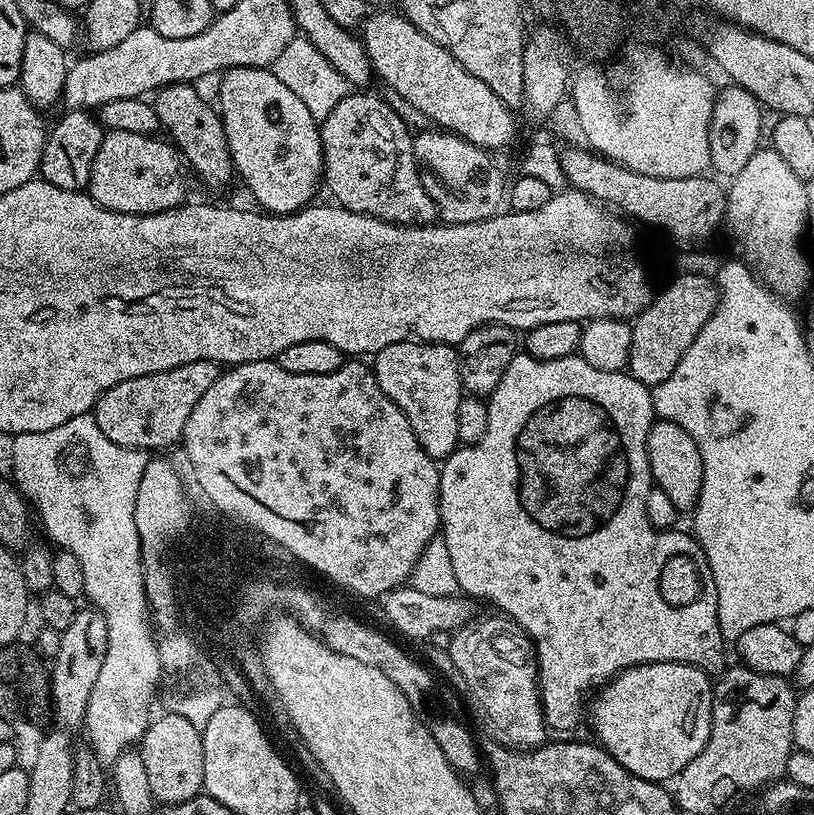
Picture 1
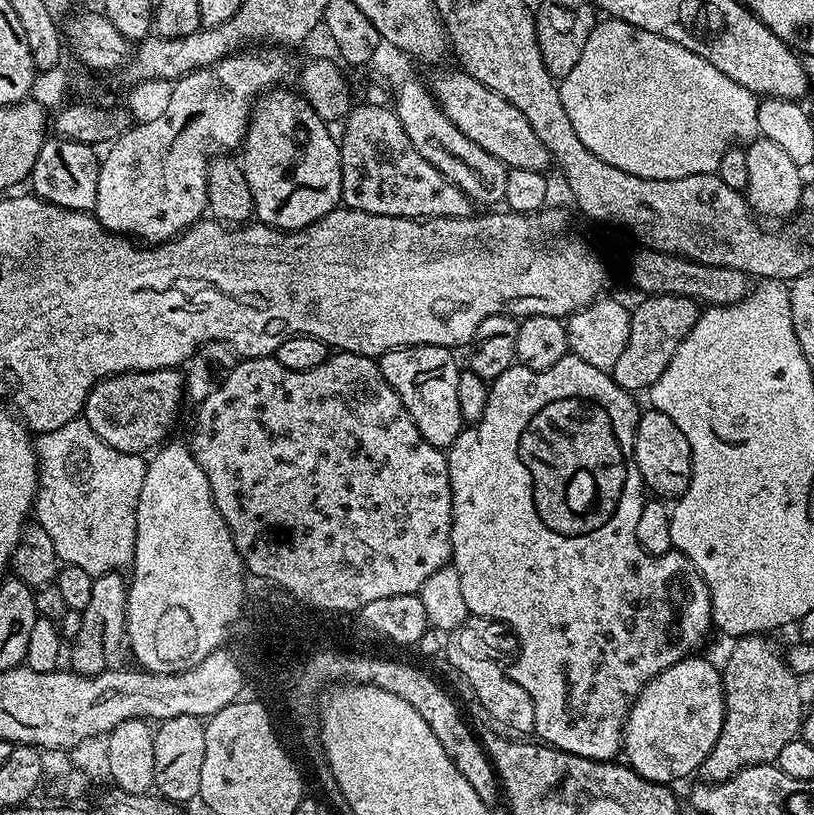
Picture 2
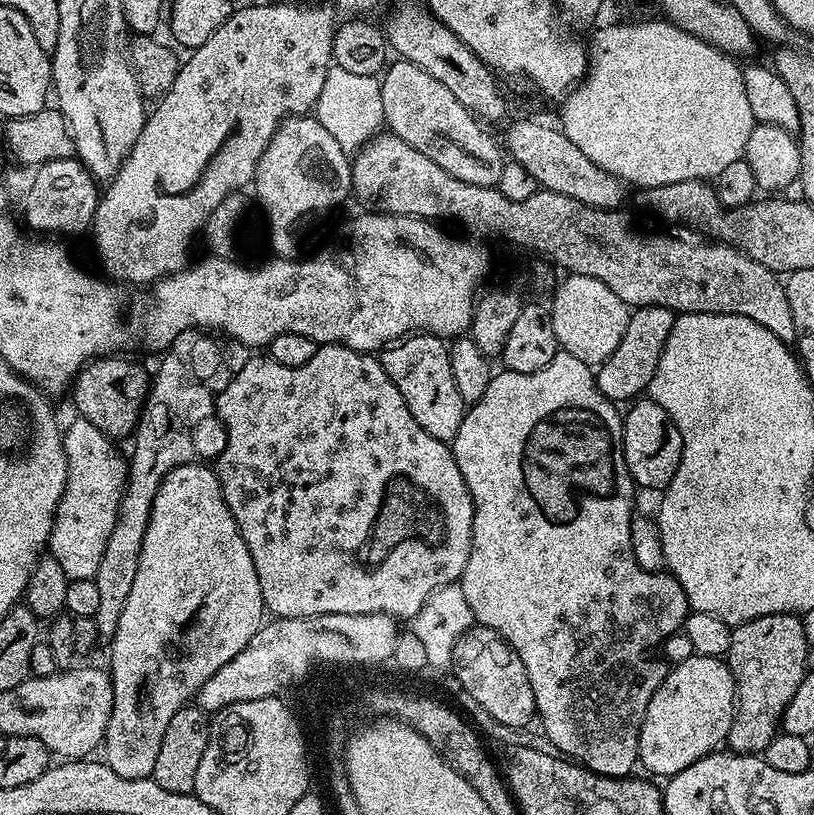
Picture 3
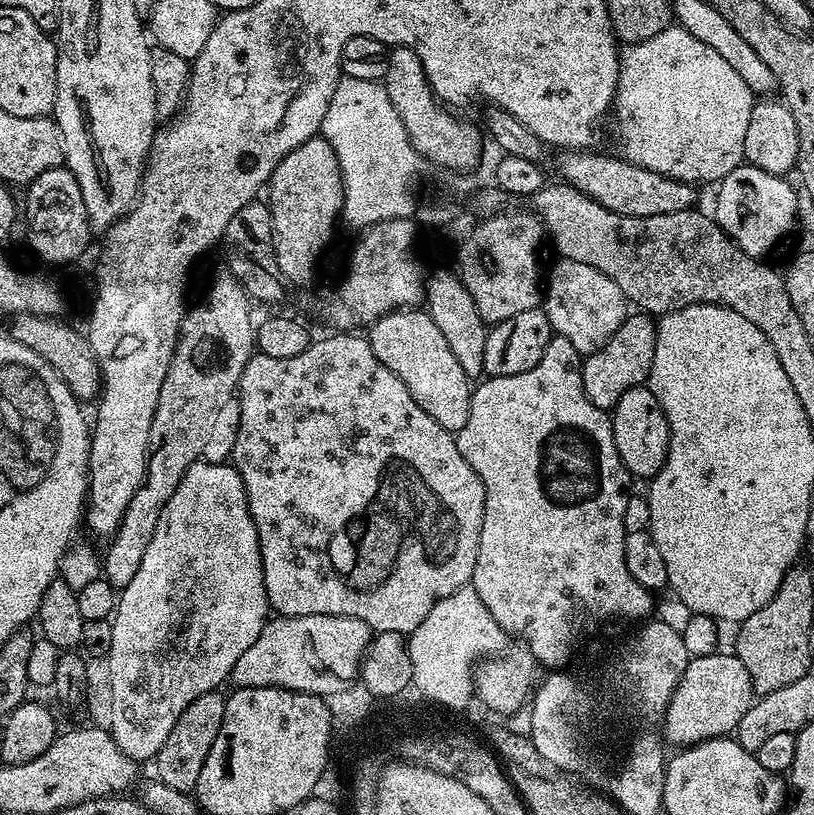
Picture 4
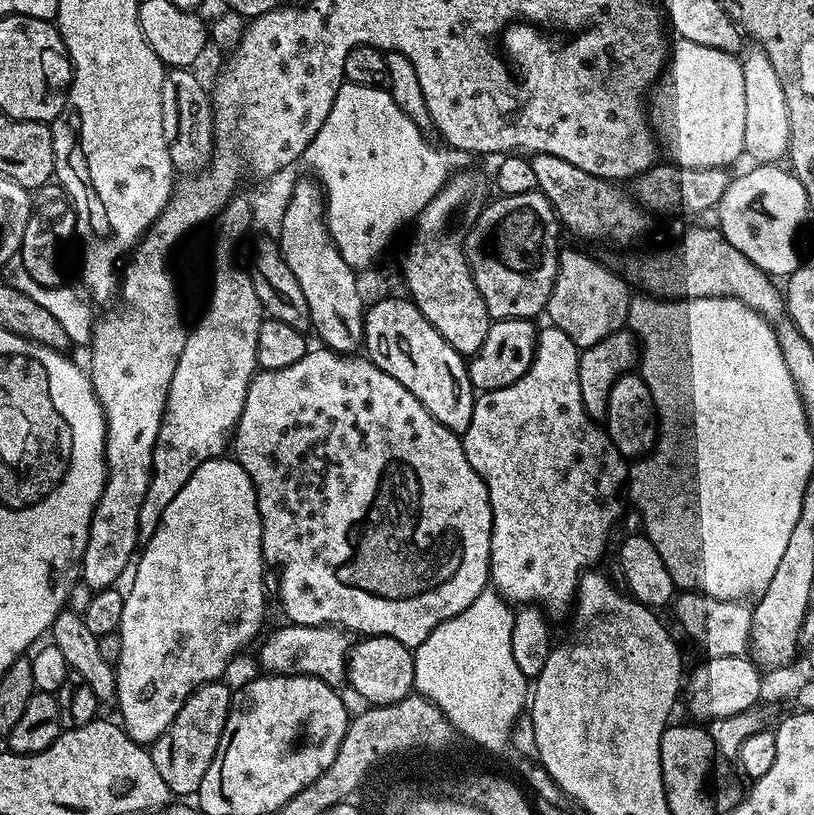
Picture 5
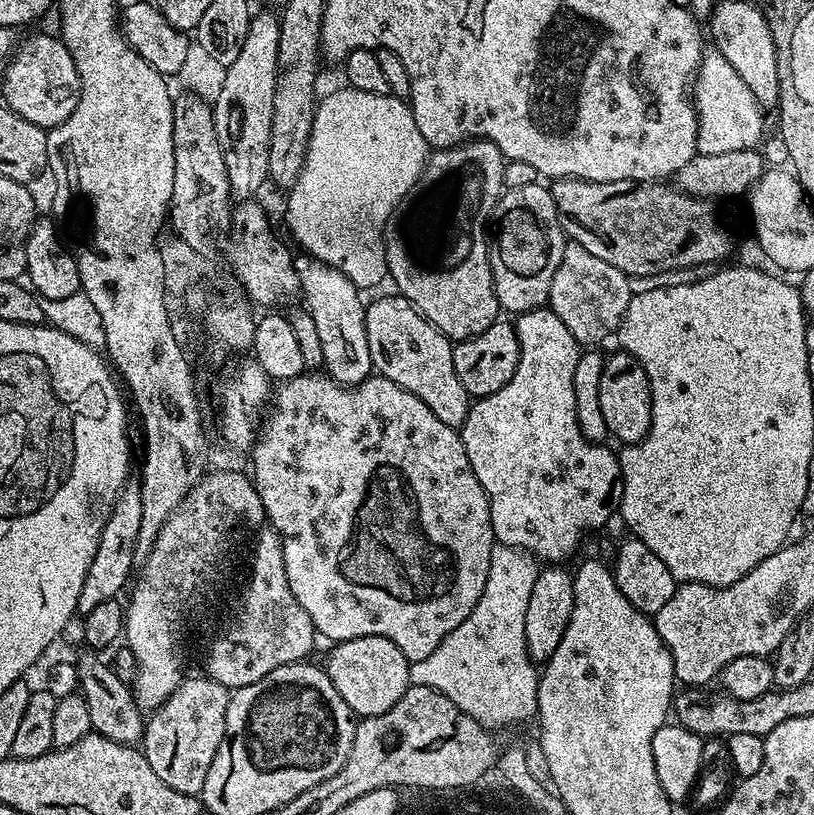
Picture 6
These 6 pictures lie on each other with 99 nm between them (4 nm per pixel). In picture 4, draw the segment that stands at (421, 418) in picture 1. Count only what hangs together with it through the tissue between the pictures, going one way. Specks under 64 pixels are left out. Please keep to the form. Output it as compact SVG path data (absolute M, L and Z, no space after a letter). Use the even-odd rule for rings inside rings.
M414 307L391 312L373 322L366 335L374 350L374 358L378 358L386 370L394 370L394 374L402 378L414 402L418 402L438 426L453 434L466 426L473 385L462 366L458 366L446 338L442 338L442 330L434 326L434 318L430 318L427 311Z

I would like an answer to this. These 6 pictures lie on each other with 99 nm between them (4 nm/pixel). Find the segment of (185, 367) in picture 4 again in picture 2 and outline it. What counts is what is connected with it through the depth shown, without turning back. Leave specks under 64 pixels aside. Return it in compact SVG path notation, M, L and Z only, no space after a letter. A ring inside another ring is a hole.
M119 571L103 573L95 577L91 587L90 602L87 603L84 611L81 611L81 625L76 637L70 640L72 646L71 671L79 672L81 676L97 676L100 672L109 671L112 655L119 650L120 644L125 643L126 629L128 627L128 585L125 577Z

